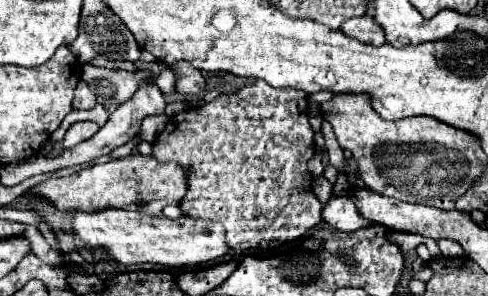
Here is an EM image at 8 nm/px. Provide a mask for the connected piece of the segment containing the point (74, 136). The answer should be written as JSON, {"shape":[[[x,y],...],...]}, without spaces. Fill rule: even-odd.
{"shape":[[[77,122],[77,124],[73,124],[73,126],[67,130],[65,140],[63,140],[63,146],[65,146],[65,148],[73,148],[73,146],[77,146],[79,142],[89,140],[97,130],[99,130],[99,126],[97,126],[95,122]]]}

